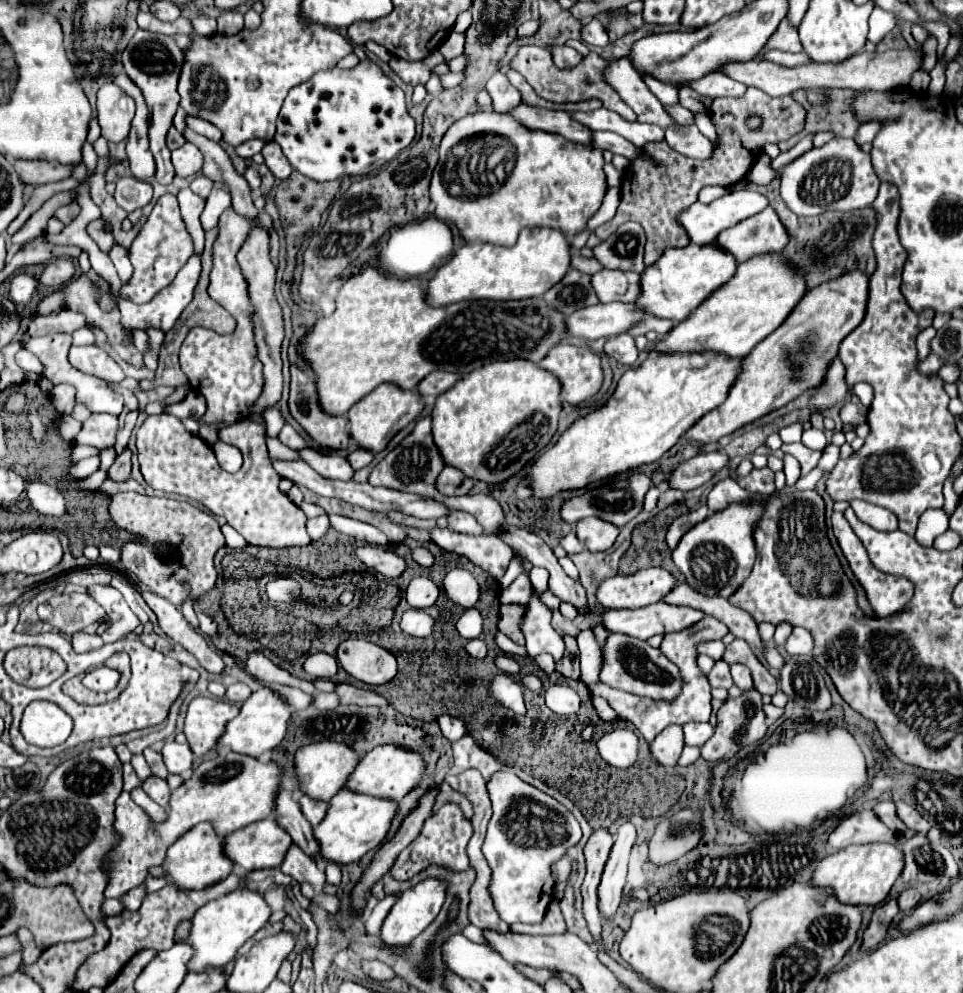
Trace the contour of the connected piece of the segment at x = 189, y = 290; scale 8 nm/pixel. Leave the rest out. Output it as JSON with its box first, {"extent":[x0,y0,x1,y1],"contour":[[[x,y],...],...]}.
{"extent":[117,255,201,331],"contour":[[[193,255],[187,265],[177,273],[177,277],[171,281],[171,285],[167,285],[163,291],[159,291],[155,295],[155,299],[151,299],[149,303],[145,305],[137,305],[137,303],[131,303],[131,301],[125,301],[125,299],[117,299],[117,305],[121,305],[121,321],[123,321],[123,327],[127,331],[133,331],[133,329],[147,329],[147,327],[159,327],[163,331],[169,331],[175,321],[179,319],[179,315],[183,313],[183,309],[191,303],[193,299],[193,289],[197,285],[197,279],[199,279],[199,273],[201,273],[201,259],[197,255]]]}

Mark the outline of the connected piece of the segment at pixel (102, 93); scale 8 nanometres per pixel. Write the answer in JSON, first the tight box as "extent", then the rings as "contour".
{"extent":[97,83,135,143],"contour":[[[105,83],[97,91],[97,113],[103,137],[111,143],[119,143],[129,135],[129,127],[135,115],[133,99],[125,95],[115,83]]]}

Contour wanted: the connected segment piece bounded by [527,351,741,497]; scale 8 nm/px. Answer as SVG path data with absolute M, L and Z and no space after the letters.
M651 351L649 357L641 363L641 367L637 369L629 369L621 379L619 379L619 385L613 393L613 397L607 401L607 405L599 411L593 411L589 413L587 417L583 419L577 419L557 441L555 447L551 447L549 451L545 451L537 463L533 463L527 471L527 475L533 477L531 481L531 489L537 497L551 497L559 491L573 491L573 489L583 489L585 485L589 485L591 481L597 481L597 479L605 479L605 477L611 477L615 473L623 473L623 471L629 471L629 469L635 469L639 465L645 465L645 463L653 463L657 459L661 459L677 441L679 437L689 429L693 427L693 423L697 423L697 419L701 419L705 413L709 413L711 409L715 409L717 405L721 405L725 401L725 395L729 393L729 387L733 387L733 383L737 381L737 371L741 371L741 357L733 359L733 357L727 357L727 355L721 355L721 353L715 353L715 351L701 351L701 353L661 353L661 351Z

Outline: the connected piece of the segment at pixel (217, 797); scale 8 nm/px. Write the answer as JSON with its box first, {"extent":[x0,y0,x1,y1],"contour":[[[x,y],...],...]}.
{"extent":[105,753,281,899],"contour":[[[219,753],[213,759],[203,761],[193,769],[191,777],[173,791],[171,795],[171,811],[165,823],[153,825],[145,811],[135,805],[127,791],[123,791],[117,799],[115,807],[115,829],[121,835],[119,845],[109,853],[109,885],[105,889],[105,897],[119,899],[129,889],[139,887],[147,879],[147,871],[153,865],[161,865],[165,861],[165,851],[171,843],[179,839],[185,831],[201,821],[213,823],[219,835],[229,835],[231,831],[245,827],[249,823],[267,819],[275,811],[275,799],[281,789],[281,769],[275,761],[261,763],[249,755]]]}

